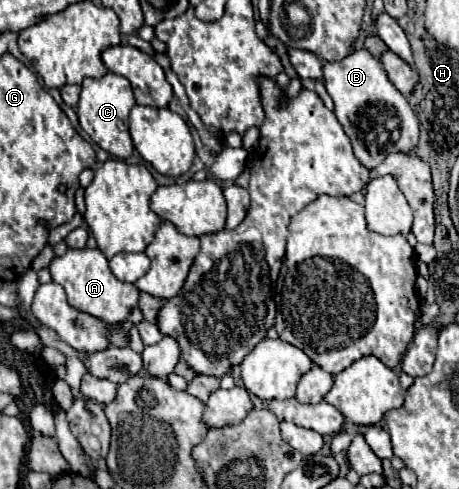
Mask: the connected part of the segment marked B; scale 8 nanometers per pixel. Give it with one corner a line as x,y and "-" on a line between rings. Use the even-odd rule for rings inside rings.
358,48
338,62
324,62
322,78
324,78
326,92
330,94
330,98
334,102
334,114
336,114
338,122
342,124
346,136
350,138
354,154
362,166
366,166
368,170
374,170
380,164
380,160
386,158
390,152
412,152
414,150
414,146
418,142
418,118
416,118
414,110
410,108
406,96
402,92
398,92
398,88
394,88
394,84
390,84
380,60
374,58
366,48
-
368,104
378,104
382,108
390,108
400,118
400,138
394,140
394,146
388,142
382,148
378,148
376,152
370,152
366,140
360,138
360,134
358,134
360,132
360,110

